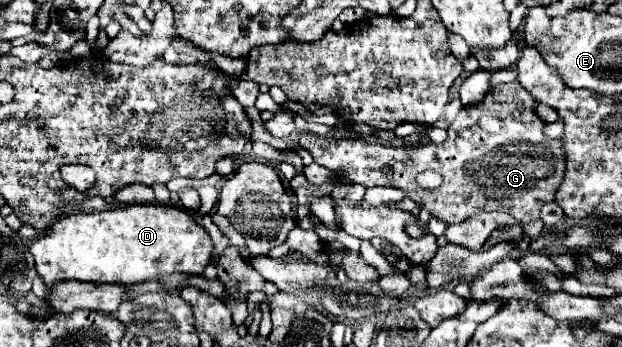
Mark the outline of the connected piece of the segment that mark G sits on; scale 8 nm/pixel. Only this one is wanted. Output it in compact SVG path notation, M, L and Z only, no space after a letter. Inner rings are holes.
M518 81L496 85L492 87L480 103L466 105L458 113L454 123L448 129L448 139L442 145L420 145L418 149L404 149L404 147L388 147L382 143L368 143L364 139L340 139L340 141L318 141L314 135L304 133L300 139L300 145L308 149L314 157L314 161L332 173L338 175L340 181L352 181L362 183L366 187L374 185L392 185L398 189L410 189L412 177L416 177L424 169L438 171L444 181L436 189L422 189L418 187L417 180L412 183L412 191L406 191L406 197L416 201L420 207L428 209L432 217L446 225L464 223L468 217L476 213L488 213L488 211L504 211L512 215L520 223L536 221L540 219L540 207L544 203L554 201L556 187L560 187L560 179L564 179L564 143L562 139L550 139L544 135L544 121L536 115L534 107L536 99L524 91ZM384 165L392 167L392 175L384 175L380 169Z

